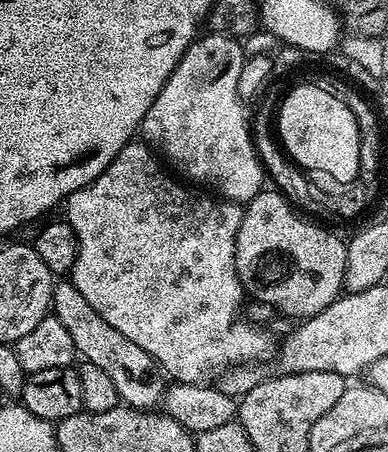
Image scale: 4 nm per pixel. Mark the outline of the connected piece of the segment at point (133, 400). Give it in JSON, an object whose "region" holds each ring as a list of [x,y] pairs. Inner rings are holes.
{"region":[[[60,282],[53,287],[51,311],[60,319],[62,326],[66,326],[77,353],[87,363],[99,366],[114,381],[114,386],[118,386],[120,399],[127,407],[152,410],[163,401],[165,385],[152,381],[152,356],[146,354],[142,346],[130,342],[126,334],[118,334],[118,330],[114,330],[114,326],[102,319],[102,314],[98,314],[98,310],[94,310],[94,306],[90,306],[82,294],[78,294],[74,285]]]}

